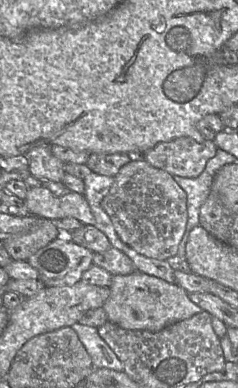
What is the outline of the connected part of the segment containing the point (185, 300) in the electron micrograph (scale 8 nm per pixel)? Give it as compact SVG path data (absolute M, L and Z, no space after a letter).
M140 271L113 275L110 295L103 305L108 320L127 330L158 332L203 310L193 303L181 286Z

